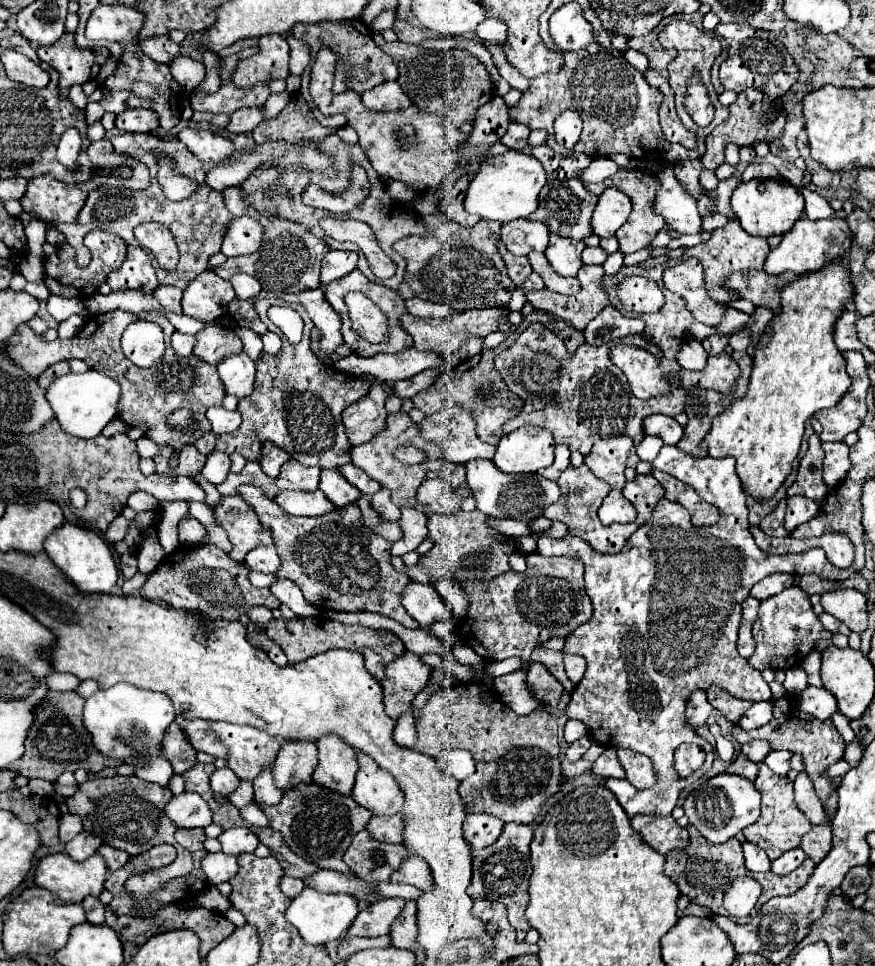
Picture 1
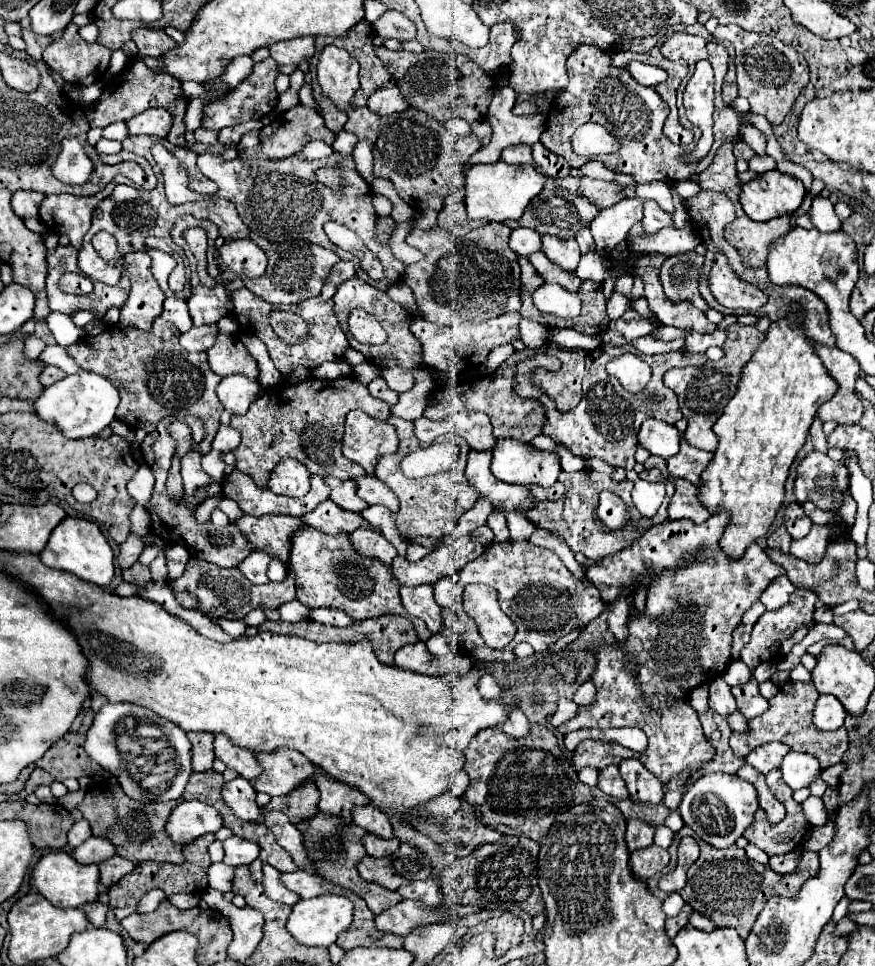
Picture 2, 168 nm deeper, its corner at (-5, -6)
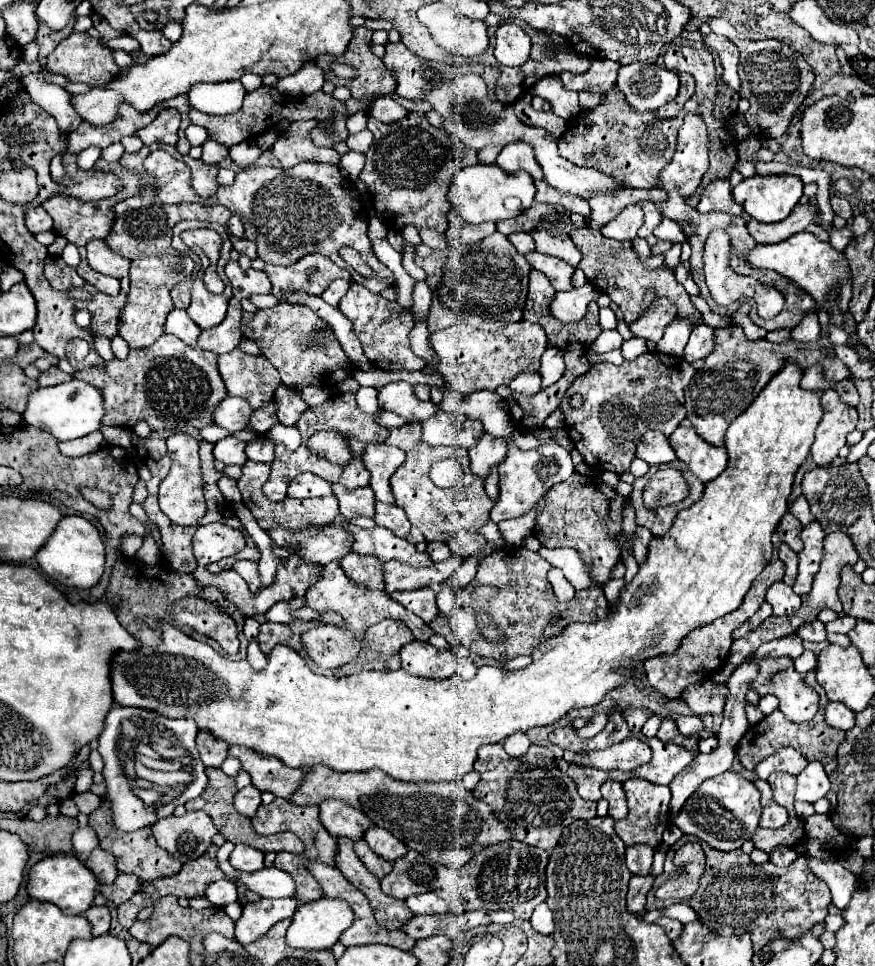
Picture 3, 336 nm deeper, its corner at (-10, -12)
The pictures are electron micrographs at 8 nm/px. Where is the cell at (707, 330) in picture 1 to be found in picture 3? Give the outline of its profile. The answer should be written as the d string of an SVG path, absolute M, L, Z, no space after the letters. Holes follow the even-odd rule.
M631 338L631 340L625 340L621 348L623 348L623 356L625 356L627 360L635 360L637 356L641 356L641 354L645 354L645 352L649 350L647 340L643 340L643 338Z

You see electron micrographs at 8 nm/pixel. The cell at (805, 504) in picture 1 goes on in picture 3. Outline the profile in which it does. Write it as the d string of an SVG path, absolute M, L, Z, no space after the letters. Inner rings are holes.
M787 512L783 516L783 520L779 522L779 528L777 530L781 534L781 540L787 542L795 552L801 552L803 550L803 540L801 540L803 526L801 526L801 522L791 512Z

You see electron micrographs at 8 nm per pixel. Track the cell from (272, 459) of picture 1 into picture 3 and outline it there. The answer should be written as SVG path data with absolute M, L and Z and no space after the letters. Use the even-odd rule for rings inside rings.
M299 474L289 482L287 496L305 500L305 498L319 498L319 496L329 496L331 494L331 484L315 474Z

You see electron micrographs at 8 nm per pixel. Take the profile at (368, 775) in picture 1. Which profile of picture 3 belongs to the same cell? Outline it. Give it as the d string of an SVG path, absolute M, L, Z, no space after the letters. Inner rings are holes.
M381 826L367 828L363 834L363 840L369 844L369 848L375 854L383 856L385 860L397 860L397 858L407 854L407 846L401 840L397 840L389 830L385 830Z

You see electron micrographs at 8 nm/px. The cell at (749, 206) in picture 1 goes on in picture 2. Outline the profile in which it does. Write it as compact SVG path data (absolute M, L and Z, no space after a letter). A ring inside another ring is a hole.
M770 170L742 184L740 204L748 218L766 222L782 214L794 214L802 204L806 188L792 174Z

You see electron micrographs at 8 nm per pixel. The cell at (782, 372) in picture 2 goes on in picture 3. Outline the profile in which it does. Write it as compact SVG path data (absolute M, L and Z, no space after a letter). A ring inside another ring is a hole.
M787 360L783 364L781 370L777 370L773 374L773 378L767 382L767 386L759 392L759 396L753 400L753 404L739 414L727 428L725 432L725 450L729 456L727 468L711 482L705 484L705 490L701 494L701 498L691 506L685 508L677 514L675 524L671 526L671 532L663 538L655 538L649 544L649 554L647 554L647 562L639 566L639 572L635 574L635 578L621 590L619 602L617 602L617 610L611 610L607 614L607 618L593 622L593 624L569 624L567 630L563 630L561 636L549 638L545 640L545 644L539 644L539 648L535 648L535 652L531 654L533 662L523 668L523 670L499 670L493 666L481 666L477 670L477 674L471 680L463 680L459 674L453 674L451 678L445 680L431 680L431 678L419 678L419 676L411 676L407 674L407 670L399 668L399 670L389 670L389 672L377 672L377 670L363 670L351 676L343 676L343 678L335 678L335 676L317 676L309 670L307 662L303 660L301 654L297 654L291 646L279 644L275 646L269 654L267 654L267 666L263 670L255 670L247 660L229 660L223 658L221 654L217 654L209 644L205 642L197 642L191 636L183 634L181 630L173 628L167 622L159 622L157 630L161 632L161 644L159 646L139 646L137 650L125 652L119 650L113 660L111 660L111 684L113 684L113 702L119 706L135 706L135 708L145 708L151 712L157 712L165 718L193 718L199 730L209 730L217 740L223 740L227 744L237 744L237 746L245 746L253 752L259 752L263 756L275 756L279 758L283 764L291 766L291 768L303 768L303 766L311 766L311 764L323 764L329 766L335 772L369 772L373 768L383 770L387 776L391 776L393 780L401 780L401 782L453 782L453 780L461 780L465 774L473 772L473 762L475 762L475 752L479 750L479 746L483 744L495 744L495 742L503 742L509 734L513 732L525 732L533 726L547 726L553 724L555 720L563 718L571 708L583 708L583 706L593 706L599 704L603 700L603 696L625 684L629 680L629 676L633 674L635 666L639 662L643 662L645 658L651 656L659 656L659 654L667 654L673 652L681 638L691 632L693 628L705 626L709 622L713 622L719 616L725 616L729 612L733 612L735 608L739 608L739 604L743 602L743 596L747 594L747 590L751 588L753 580L761 574L761 570L769 564L771 560L771 534L777 528L779 520L783 518L783 514L787 512L787 500L791 494L791 484L793 484L793 476L797 472L797 468L805 462L809 448L813 444L813 434L815 428L819 424L819 420L823 418L823 406L821 406L821 392L815 390L803 390L799 386L803 378L803 370L799 366L795 366L791 360Z

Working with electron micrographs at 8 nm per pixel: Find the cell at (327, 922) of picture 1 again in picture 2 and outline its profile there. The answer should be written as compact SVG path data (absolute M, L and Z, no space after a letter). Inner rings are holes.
M322 894L322 896L310 898L310 900L300 900L298 904L294 904L292 914L288 916L286 930L300 944L328 948L330 944L336 942L338 934L350 926L350 922L352 922L352 902L346 896Z

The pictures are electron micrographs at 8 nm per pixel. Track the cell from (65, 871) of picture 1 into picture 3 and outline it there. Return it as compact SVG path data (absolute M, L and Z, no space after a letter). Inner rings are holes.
M55 854L45 856L29 870L27 892L31 898L59 906L65 914L83 914L87 912L87 908L93 906L97 884L97 876L91 870L87 870L73 854Z

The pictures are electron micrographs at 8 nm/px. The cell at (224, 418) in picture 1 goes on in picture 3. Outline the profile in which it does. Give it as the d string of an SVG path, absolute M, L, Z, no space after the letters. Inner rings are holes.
M223 438L215 444L215 460L223 462L223 464L237 464L243 466L247 456L245 456L245 442L237 440L237 438Z

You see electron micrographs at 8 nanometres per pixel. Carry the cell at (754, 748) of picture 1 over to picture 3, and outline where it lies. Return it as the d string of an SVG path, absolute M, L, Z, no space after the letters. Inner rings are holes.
M781 748L779 752L767 756L761 764L755 766L755 774L761 780L767 780L767 776L771 776L771 772L791 772L791 774L799 774L803 768L807 766L807 760L803 758L803 754L795 748Z

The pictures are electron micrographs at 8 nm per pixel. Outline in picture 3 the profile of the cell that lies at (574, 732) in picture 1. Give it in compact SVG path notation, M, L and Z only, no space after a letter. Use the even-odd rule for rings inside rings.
M629 736L623 742L617 742L605 750L591 750L591 752L569 752L565 750L563 758L567 762L593 766L601 770L610 771L619 768L622 771L631 771L641 764L651 760L651 748L645 740L637 736Z

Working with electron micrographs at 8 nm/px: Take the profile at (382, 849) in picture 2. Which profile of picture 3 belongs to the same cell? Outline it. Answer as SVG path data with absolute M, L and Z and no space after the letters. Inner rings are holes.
M365 840L355 842L355 852L357 852L357 856L361 858L361 862L363 862L377 878L383 878L383 876L389 874L391 868L393 868L393 862L389 862L389 860L377 856L377 854L367 846Z

